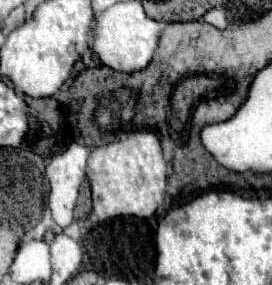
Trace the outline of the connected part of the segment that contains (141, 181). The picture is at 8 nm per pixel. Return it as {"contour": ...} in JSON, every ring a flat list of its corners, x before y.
{"contour":[[149,129,126,132,118,140,92,150,86,166,86,176,92,188,92,220,104,222,116,216,150,218,164,202,168,162,162,156,160,140]]}

